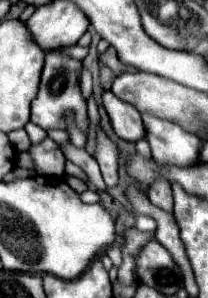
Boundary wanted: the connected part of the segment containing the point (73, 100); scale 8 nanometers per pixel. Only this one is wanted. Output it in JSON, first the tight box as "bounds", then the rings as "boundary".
{"bounds":[32,50,88,132],"boundary":[[[50,50],[46,52],[46,64],[42,70],[42,82],[36,100],[32,102],[32,122],[38,124],[44,130],[50,128],[66,128],[64,122],[64,110],[72,110],[76,116],[76,124],[86,132],[88,130],[88,114],[86,114],[86,102],[80,94],[80,68],[82,60],[76,60],[60,50]]]}

